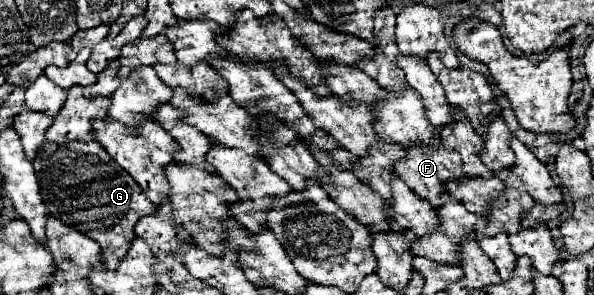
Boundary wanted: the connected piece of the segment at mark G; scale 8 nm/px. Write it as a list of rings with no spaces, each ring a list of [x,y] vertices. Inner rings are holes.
[[[72,141],[68,145],[46,143],[42,145],[40,157],[34,159],[34,169],[50,215],[100,243],[106,269],[116,269],[116,265],[120,265],[120,261],[128,253],[132,239],[136,237],[134,225],[138,223],[138,219],[156,213],[156,206],[144,197],[144,191],[128,173],[124,173],[120,167],[114,171],[104,169],[104,151],[102,157],[100,147],[98,153],[96,149],[92,151],[92,141]],[[102,173],[106,177],[100,177]]]

